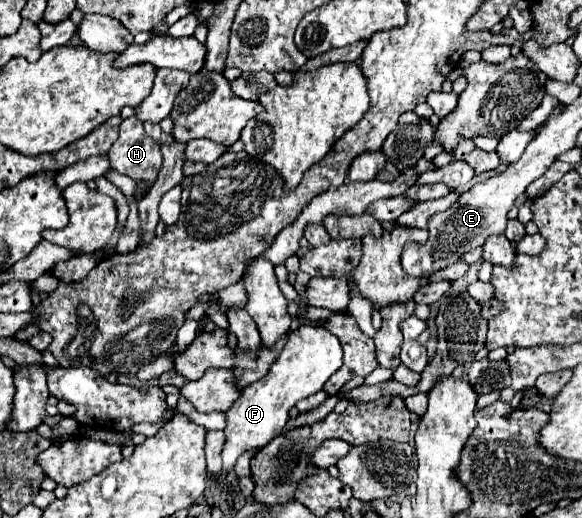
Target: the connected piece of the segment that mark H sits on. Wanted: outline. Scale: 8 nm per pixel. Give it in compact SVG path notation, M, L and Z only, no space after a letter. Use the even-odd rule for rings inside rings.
M138 118L122 120L120 136L108 156L114 170L146 184L154 184L162 166L160 146L144 132Z

